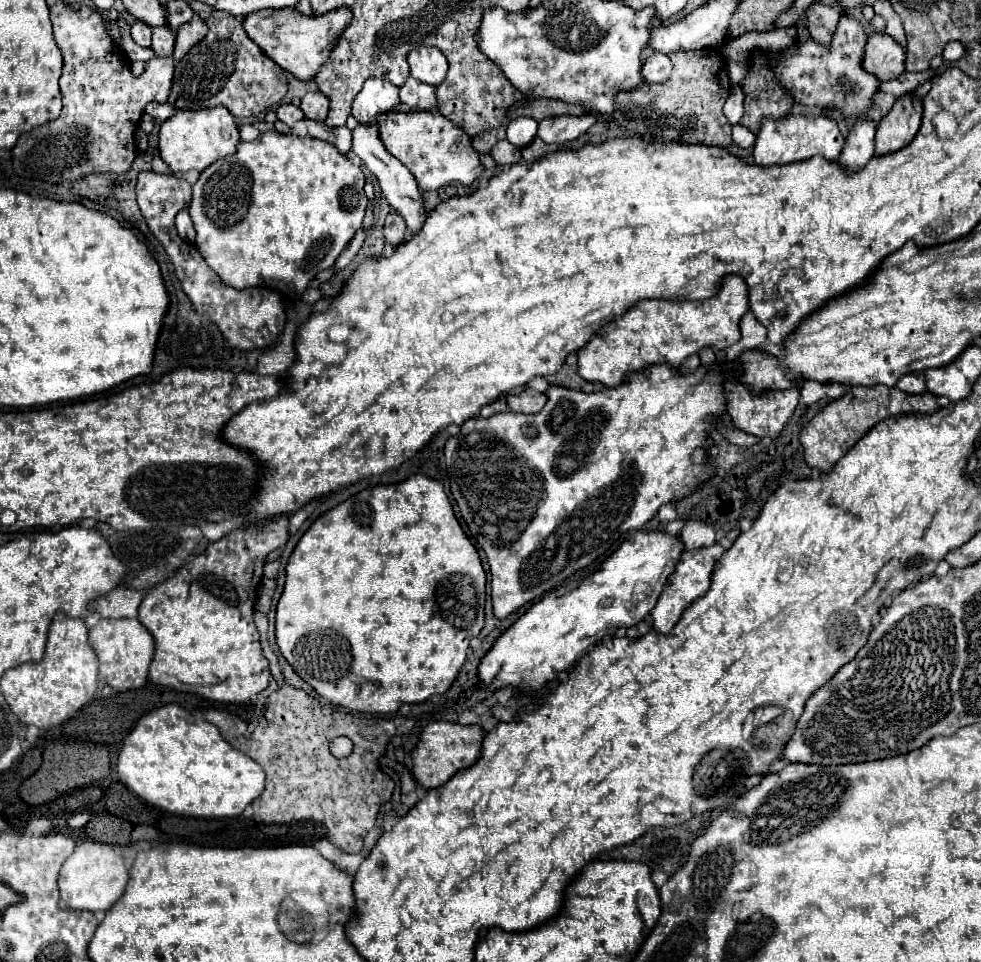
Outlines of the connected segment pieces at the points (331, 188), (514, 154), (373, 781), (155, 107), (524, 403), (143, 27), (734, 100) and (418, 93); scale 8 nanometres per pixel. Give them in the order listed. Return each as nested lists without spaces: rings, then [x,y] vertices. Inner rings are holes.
[[[264,132],[260,134],[256,140],[252,142],[238,142],[238,150],[232,156],[220,158],[218,162],[214,162],[214,166],[208,166],[198,182],[194,184],[194,198],[190,204],[190,218],[194,222],[196,228],[196,246],[202,254],[202,258],[208,262],[208,266],[222,278],[222,282],[226,282],[228,286],[234,286],[238,290],[248,288],[248,286],[264,286],[264,288],[272,288],[288,298],[300,298],[304,294],[304,290],[308,288],[308,282],[322,270],[330,268],[336,258],[340,256],[340,252],[344,250],[344,246],[352,240],[352,236],[358,232],[358,228],[362,226],[364,220],[364,210],[368,204],[368,198],[364,194],[364,172],[358,166],[352,166],[348,162],[348,158],[344,154],[340,154],[332,144],[324,142],[324,140],[316,140],[316,138],[298,138],[294,134],[278,134],[278,132]]]
[[[508,140],[496,142],[496,146],[492,146],[492,150],[490,150],[490,156],[492,156],[492,158],[496,160],[496,164],[500,164],[500,166],[510,166],[510,164],[516,164],[516,162],[522,160],[520,148],[510,146]]]
[[[254,612],[254,622],[260,632],[264,656],[270,660],[272,676],[278,690],[266,698],[260,722],[250,734],[246,754],[256,758],[266,770],[266,790],[258,802],[252,804],[256,822],[294,822],[314,820],[328,832],[328,840],[342,852],[360,852],[366,834],[376,826],[378,810],[392,798],[394,782],[386,776],[378,760],[384,756],[392,736],[408,734],[414,726],[406,716],[356,716],[352,712],[320,704],[304,690],[284,682],[282,668],[268,644],[268,616]],[[346,736],[354,742],[354,750],[346,758],[334,758],[328,750],[332,738]]]
[[[152,102],[152,104],[146,106],[146,114],[150,114],[152,118],[156,118],[158,122],[164,122],[166,118],[170,118],[174,114],[174,108],[170,108],[168,104],[156,104],[156,102]]]
[[[524,388],[520,394],[512,394],[506,400],[512,412],[522,412],[522,414],[536,414],[544,406],[544,396],[534,388]]]
[[[134,22],[132,24],[132,38],[136,44],[144,46],[144,48],[150,48],[152,44],[152,28],[144,22]]]
[[[734,86],[724,104],[724,116],[728,118],[730,124],[738,124],[742,114],[744,114],[744,94],[742,94],[740,86]]]
[[[410,76],[400,88],[400,102],[406,104],[410,110],[434,110],[436,108],[434,86],[414,80]]]

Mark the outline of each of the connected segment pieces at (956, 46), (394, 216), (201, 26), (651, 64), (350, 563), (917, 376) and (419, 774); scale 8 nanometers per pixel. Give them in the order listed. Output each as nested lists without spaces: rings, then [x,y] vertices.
[[[948,42],[946,48],[944,48],[944,52],[942,52],[944,60],[948,60],[948,62],[956,62],[956,60],[960,60],[962,54],[964,54],[964,46],[962,46],[960,42]]]
[[[392,212],[386,218],[386,226],[384,226],[384,238],[392,244],[398,246],[404,238],[406,238],[406,222],[398,212]]]
[[[194,16],[190,22],[182,24],[176,30],[176,44],[174,44],[174,60],[180,60],[198,40],[206,36],[206,24],[198,16]]]
[[[652,54],[646,58],[642,66],[642,76],[646,82],[664,82],[670,76],[670,58],[664,54]]]
[[[414,474],[400,484],[374,486],[358,492],[346,502],[338,504],[324,516],[320,516],[300,538],[286,566],[286,584],[282,598],[276,606],[276,644],[290,666],[300,678],[304,678],[322,698],[336,706],[344,706],[352,712],[370,714],[394,714],[402,704],[420,704],[432,694],[444,694],[452,680],[458,676],[466,662],[470,640],[484,628],[484,602],[486,602],[486,572],[482,568],[478,550],[468,540],[460,522],[454,516],[452,504],[444,492],[442,482],[424,474]]]
[[[914,372],[914,374],[908,374],[908,376],[902,376],[898,380],[898,388],[904,390],[904,392],[910,392],[910,394],[920,394],[926,390],[926,380],[924,380],[924,372]]]
[[[430,722],[422,730],[420,740],[410,754],[408,770],[410,770],[412,778],[416,780],[416,784],[424,786],[426,790],[440,788],[456,774],[456,770],[468,768],[478,760],[482,740],[484,740],[484,730],[478,724],[462,726],[462,724],[454,724],[454,722]]]

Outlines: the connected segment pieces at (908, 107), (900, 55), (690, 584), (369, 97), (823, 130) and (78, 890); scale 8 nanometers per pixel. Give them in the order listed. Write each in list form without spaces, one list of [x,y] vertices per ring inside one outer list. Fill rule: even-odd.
[[[902,94],[876,130],[876,154],[888,154],[908,146],[922,120],[922,100],[916,94]]]
[[[886,32],[874,34],[868,38],[862,58],[862,68],[868,74],[874,74],[880,82],[894,80],[904,72],[904,50],[890,38]]]
[[[712,544],[712,546],[706,546],[706,548],[686,550],[682,554],[682,560],[676,566],[676,572],[670,576],[670,584],[666,586],[666,590],[658,598],[656,608],[652,610],[654,630],[658,630],[662,634],[670,634],[672,628],[676,626],[676,622],[680,620],[682,612],[690,606],[690,602],[702,598],[706,594],[706,590],[710,590],[710,578],[712,578],[712,572],[714,572],[716,556],[722,556],[722,552],[724,552],[724,548],[720,544]]]
[[[368,78],[354,98],[352,116],[360,124],[374,124],[378,112],[390,112],[398,104],[398,88],[392,82]]]
[[[788,114],[784,118],[772,120],[764,118],[760,130],[756,132],[756,144],[754,144],[754,160],[758,166],[774,166],[774,164],[792,164],[800,160],[808,160],[816,154],[828,158],[828,160],[838,160],[840,152],[844,146],[844,136],[834,120],[828,116],[794,116]]]
[[[84,840],[76,846],[72,856],[62,864],[60,870],[60,896],[74,910],[90,910],[90,912],[106,912],[118,902],[128,882],[128,870],[124,866],[124,858],[110,846],[92,840]]]

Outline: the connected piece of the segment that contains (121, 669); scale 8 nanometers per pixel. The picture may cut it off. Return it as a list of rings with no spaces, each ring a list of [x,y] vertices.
[[[100,620],[90,630],[90,642],[100,660],[100,676],[108,686],[116,692],[128,692],[146,684],[148,668],[154,658],[154,638],[138,620]]]

